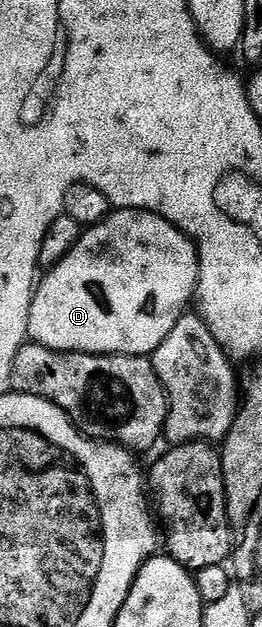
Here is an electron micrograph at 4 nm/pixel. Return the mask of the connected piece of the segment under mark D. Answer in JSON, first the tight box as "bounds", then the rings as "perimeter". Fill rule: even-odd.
{"bounds":[28,209,200,356],"perimeter":[[[127,209],[113,210],[101,223],[87,228],[81,234],[80,240],[62,257],[62,261],[47,272],[48,275],[39,280],[32,296],[30,305],[30,317],[28,318],[28,339],[33,343],[49,347],[52,351],[81,351],[83,355],[142,355],[151,356],[153,351],[166,341],[170,329],[189,310],[188,302],[193,302],[196,293],[196,282],[200,279],[200,256],[198,248],[188,236],[176,228],[172,223],[167,223],[162,217],[158,217],[149,211],[129,211]]]}

